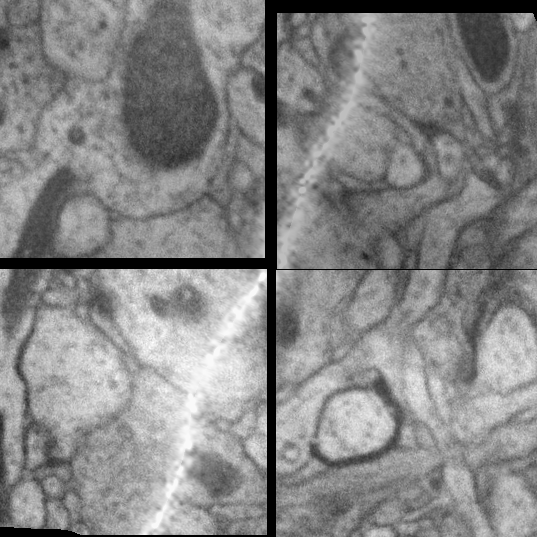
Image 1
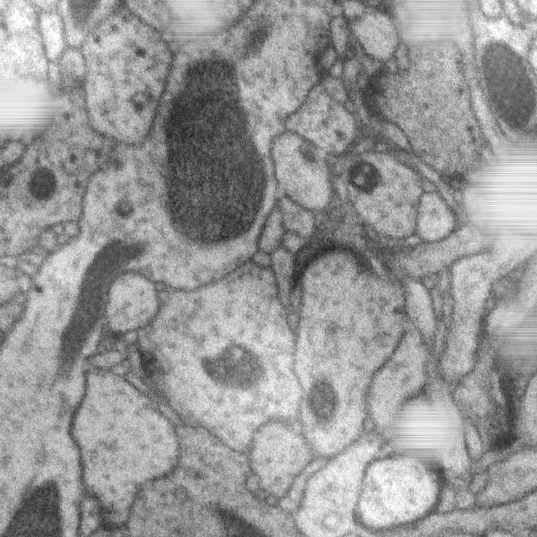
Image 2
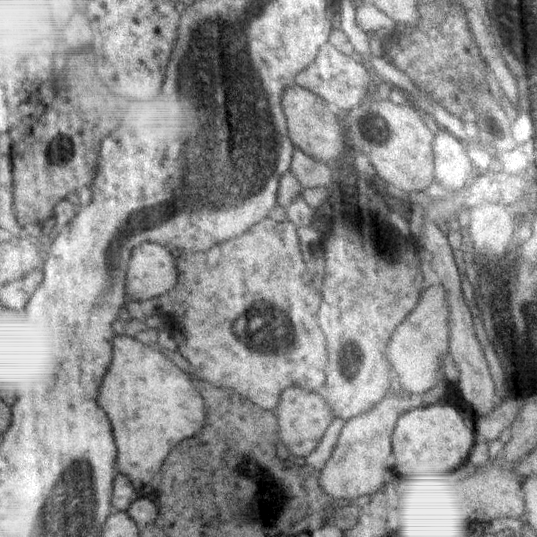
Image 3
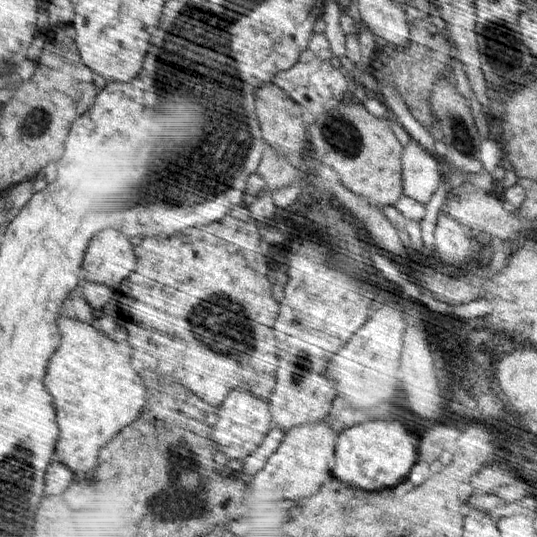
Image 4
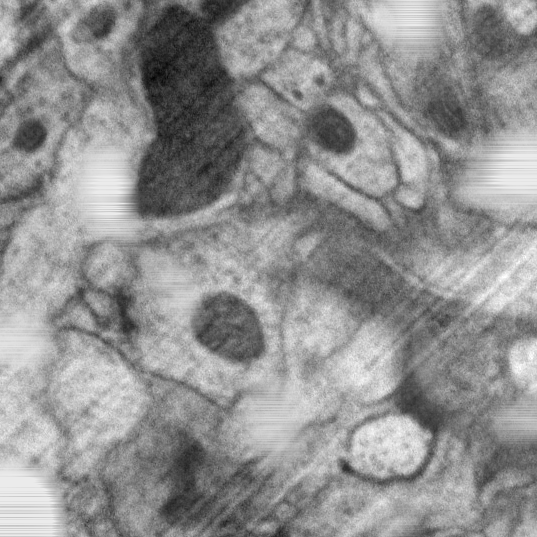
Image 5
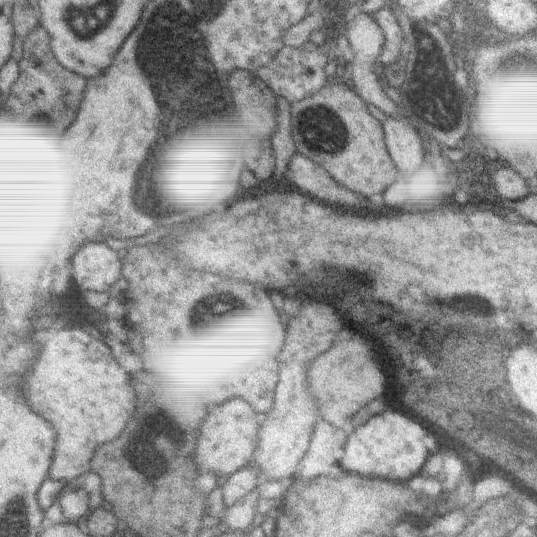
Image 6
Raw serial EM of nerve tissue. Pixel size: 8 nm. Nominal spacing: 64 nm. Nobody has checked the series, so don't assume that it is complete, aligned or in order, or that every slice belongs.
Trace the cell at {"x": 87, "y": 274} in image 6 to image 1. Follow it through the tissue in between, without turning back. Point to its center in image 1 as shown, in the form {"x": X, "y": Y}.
{"x": 86, "y": 227}

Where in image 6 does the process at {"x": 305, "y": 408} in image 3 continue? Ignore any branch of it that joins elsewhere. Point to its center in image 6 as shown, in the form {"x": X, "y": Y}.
{"x": 228, "y": 442}

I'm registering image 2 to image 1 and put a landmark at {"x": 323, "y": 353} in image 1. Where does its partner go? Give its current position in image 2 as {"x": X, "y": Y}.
{"x": 363, "y": 421}

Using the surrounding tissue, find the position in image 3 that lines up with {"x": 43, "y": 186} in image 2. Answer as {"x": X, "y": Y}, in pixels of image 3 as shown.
{"x": 61, "y": 158}

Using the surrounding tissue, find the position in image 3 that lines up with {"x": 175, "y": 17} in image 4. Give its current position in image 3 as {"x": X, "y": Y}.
{"x": 188, "y": 25}

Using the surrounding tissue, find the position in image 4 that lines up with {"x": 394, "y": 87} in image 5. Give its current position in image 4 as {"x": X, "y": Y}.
{"x": 403, "y": 96}

